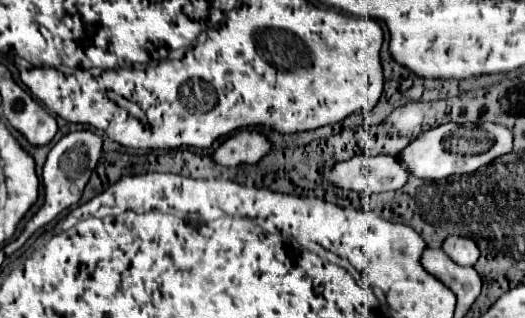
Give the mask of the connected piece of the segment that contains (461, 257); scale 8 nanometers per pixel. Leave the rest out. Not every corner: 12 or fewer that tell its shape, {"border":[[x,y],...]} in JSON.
{"border":[[449,236],[441,248],[459,266],[473,266],[479,248],[471,238]]}

